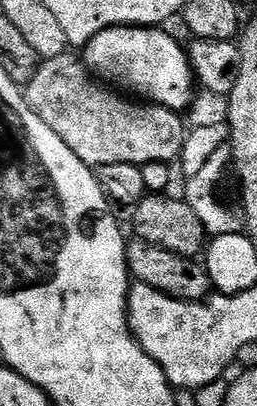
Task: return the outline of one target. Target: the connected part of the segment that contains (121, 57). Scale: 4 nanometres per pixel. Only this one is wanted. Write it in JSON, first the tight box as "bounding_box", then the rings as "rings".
{"bounding_box":[83,26,195,114],"rings":[[[118,26],[108,28],[99,34],[95,34],[95,38],[91,38],[91,42],[84,45],[83,52],[85,52],[83,63],[90,73],[98,81],[104,82],[122,93],[132,94],[134,97],[150,104],[161,104],[163,107],[170,108],[172,112],[178,114],[184,113],[184,108],[193,100],[195,77],[193,69],[189,66],[189,57],[186,49],[184,47],[180,48],[171,37],[164,36],[161,30],[156,27]]]}

